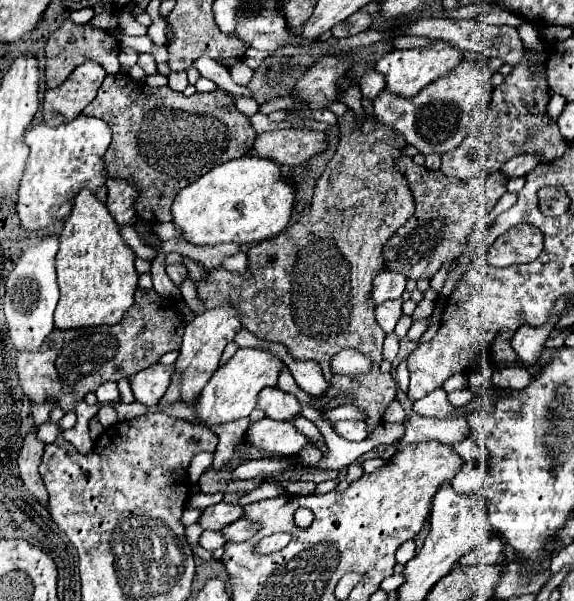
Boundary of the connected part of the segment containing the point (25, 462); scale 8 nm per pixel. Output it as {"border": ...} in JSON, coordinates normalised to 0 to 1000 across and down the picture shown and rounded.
{"border":[[[61,714],[44,727],[44,737],[37,744],[37,754],[33,754],[33,790],[40,797],[40,807],[44,814],[71,837],[71,840],[82,840],[82,817],[78,817],[78,807],[68,794],[68,770],[71,770],[71,757],[75,757],[75,737],[61,730]]]}

